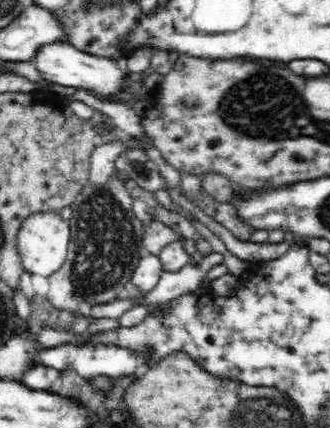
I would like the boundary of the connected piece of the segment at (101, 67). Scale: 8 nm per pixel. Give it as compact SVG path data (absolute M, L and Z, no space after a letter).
M62 41L40 45L36 49L36 55L33 55L32 58L36 61L36 69L48 82L58 83L64 87L76 87L76 89L88 92L92 91L94 95L100 95L106 99L112 99L118 91L124 91L124 85L127 85L129 81L128 69L124 67L123 63L111 61L110 58L89 55L68 43L62 43Z

